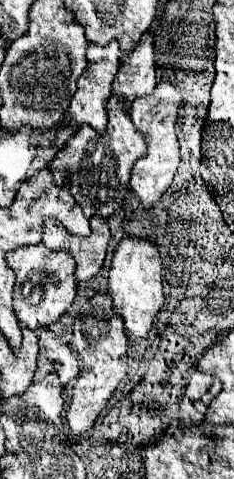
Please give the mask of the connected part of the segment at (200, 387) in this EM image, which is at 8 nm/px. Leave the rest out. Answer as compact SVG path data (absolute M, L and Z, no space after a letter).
M194 371L190 381L188 381L188 387L186 387L186 397L192 399L192 401L198 401L204 393L208 393L210 385L212 385L212 377L210 375Z

